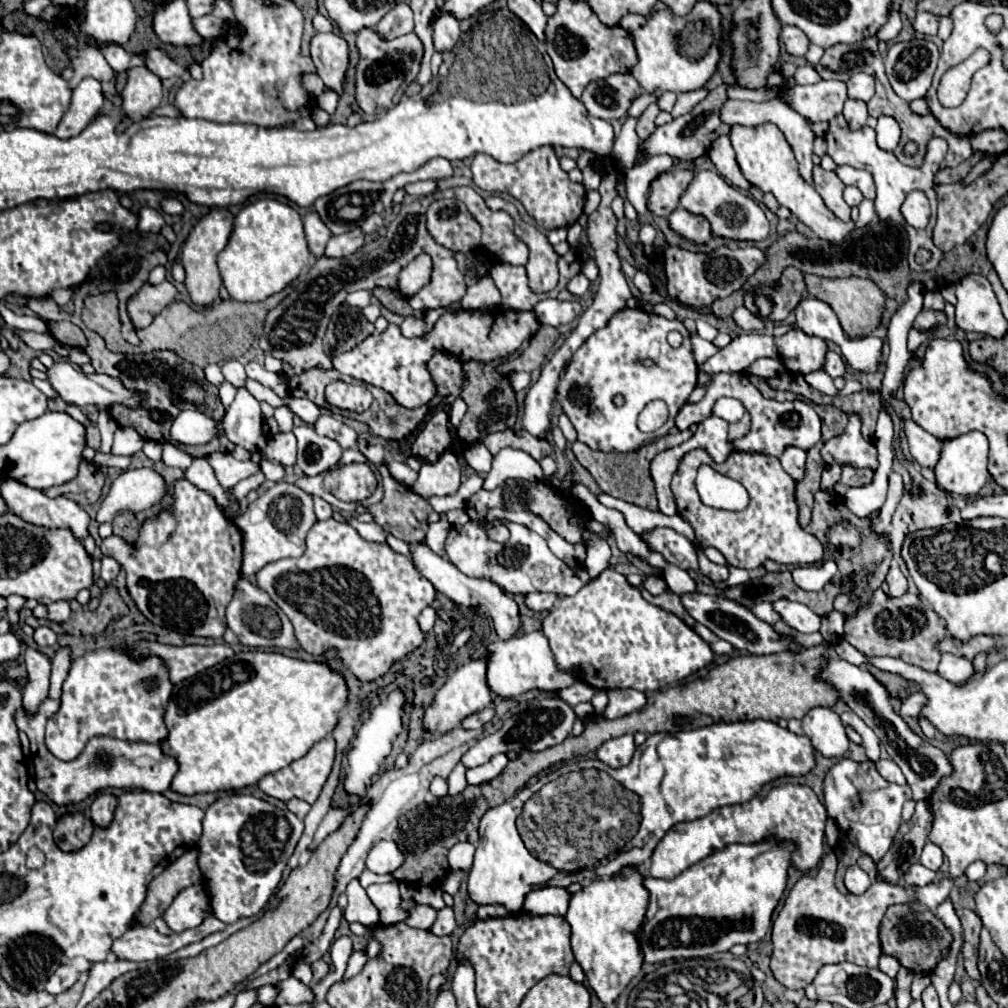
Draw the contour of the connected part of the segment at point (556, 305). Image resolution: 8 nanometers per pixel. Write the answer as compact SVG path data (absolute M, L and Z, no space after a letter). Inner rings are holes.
M544 299L540 305L536 305L536 317L540 323L560 327L572 323L582 313L580 301L556 301L556 299Z

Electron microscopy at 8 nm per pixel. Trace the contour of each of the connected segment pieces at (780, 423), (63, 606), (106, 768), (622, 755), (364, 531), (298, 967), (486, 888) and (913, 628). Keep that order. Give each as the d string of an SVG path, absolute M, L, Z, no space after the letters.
M698 373L698 385L706 389L706 395L702 401L694 405L684 405L676 417L676 427L678 429L688 429L690 423L701 423L712 415L712 405L718 397L734 397L742 401L746 411L752 415L752 433L744 435L742 439L736 441L740 451L756 451L756 453L766 453L766 455L776 455L780 457L782 451L790 445L800 447L800 449L810 449L820 441L820 417L812 409L812 405L804 401L774 401L766 399L760 395L760 391L748 381L746 373Z
M56 601L48 605L48 619L54 623L64 623L70 617L70 605L66 601Z
M47 697L42 701L36 713L28 715L24 709L18 709L14 719L18 729L24 729L32 743L32 759L36 765L36 785L42 793L46 793L56 805L68 805L68 803L80 803L88 795L106 789L106 787L120 787L120 789L142 789L142 791L170 791L172 779L178 771L178 761L164 753L162 747L148 745L148 743L120 743L118 739L108 737L96 737L88 741L88 747L82 751L82 755L74 761L60 761L56 759L44 745L44 725L50 715L60 708L59 699Z
M620 735L616 739L610 739L606 741L598 751L596 751L596 757L610 765L610 767L624 767L630 763L632 755L634 755L634 737L632 735Z
M346 517L346 521L348 521L364 539L384 543L386 531L384 531L380 525L376 525L376 523L360 523L360 521L356 521L356 517Z
M296 963L294 969L292 969L292 975L302 981L304 985L310 985L312 983L312 971L310 971L310 965L308 963Z
M557 770L555 773L539 778L535 784L525 786L513 799L513 804L516 807L512 805L512 801L506 801L506 803L492 807L484 813L484 817L480 821L480 843L478 843L478 849L476 849L476 855L474 855L474 865L472 865L470 875L468 875L468 891L470 891L472 901L476 901L478 905L500 903L512 913L512 911L522 909L526 895L534 889L566 887L566 885L578 881L578 873L568 875L564 871L556 871L550 863L536 859L524 847L524 841L520 839L516 826L516 820L524 803L546 783L560 776L561 770Z
M876 591L870 599L868 607L860 607L856 617L848 617L844 623L844 639L860 649L866 655L886 655L886 657L896 657L902 659L910 665L918 665L926 671L936 671L940 663L940 653L936 651L936 643L946 637L946 627L942 625L940 617L936 615L934 609L924 605L924 601L918 595L904 593L902 597L888 597L884 591Z

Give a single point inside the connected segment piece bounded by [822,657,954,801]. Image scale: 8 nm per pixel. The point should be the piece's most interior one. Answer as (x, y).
(924, 765)

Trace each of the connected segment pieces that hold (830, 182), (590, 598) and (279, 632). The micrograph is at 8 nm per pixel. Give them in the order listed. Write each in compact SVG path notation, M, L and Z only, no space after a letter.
M814 165L812 169L812 177L814 177L814 187L820 193L820 197L824 199L824 205L840 219L840 221L850 221L850 205L844 201L842 193L844 193L844 183L840 183L840 179L832 173L832 171L824 171L820 165Z
M612 567L590 579L576 595L560 597L542 621L556 663L562 669L580 671L580 677L596 689L630 687L656 691L677 684L718 659L712 647L682 619L648 603L624 575Z
M244 577L236 583L234 599L226 607L226 623L236 633L242 645L250 647L288 647L296 649L298 641L292 631L292 625L288 617L278 609L278 605L268 597L266 591L262 591L258 585L252 585Z

